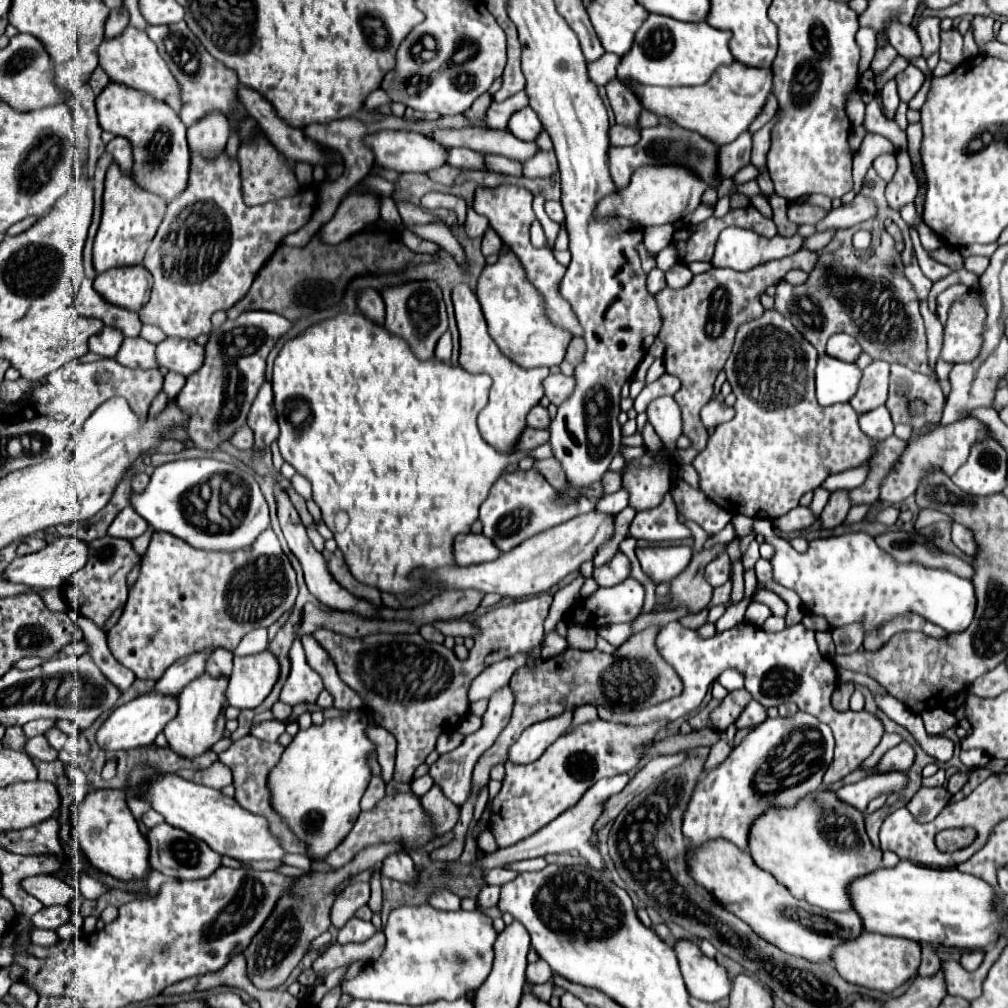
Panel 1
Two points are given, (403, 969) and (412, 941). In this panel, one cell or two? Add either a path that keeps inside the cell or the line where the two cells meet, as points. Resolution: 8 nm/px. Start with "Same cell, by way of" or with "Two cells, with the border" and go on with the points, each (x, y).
Same cell, by way of (405, 954)

